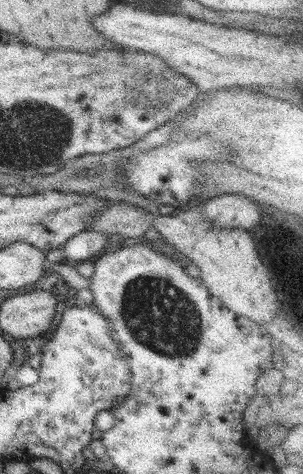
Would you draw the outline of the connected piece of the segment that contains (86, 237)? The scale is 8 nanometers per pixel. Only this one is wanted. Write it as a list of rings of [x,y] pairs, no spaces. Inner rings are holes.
[[[82,230],[73,235],[61,245],[63,259],[72,261],[71,264],[84,260],[92,260],[99,256],[104,250],[108,249],[108,236],[92,230]]]

